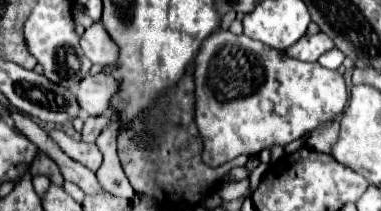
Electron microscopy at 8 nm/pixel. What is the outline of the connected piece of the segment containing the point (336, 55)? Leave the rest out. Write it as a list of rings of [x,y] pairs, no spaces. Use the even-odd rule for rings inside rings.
[[[333,48],[333,50],[329,50],[329,52],[325,52],[321,58],[319,58],[319,64],[323,66],[323,68],[329,68],[329,70],[337,70],[341,64],[343,64],[343,52],[341,50],[337,50],[337,48]]]

